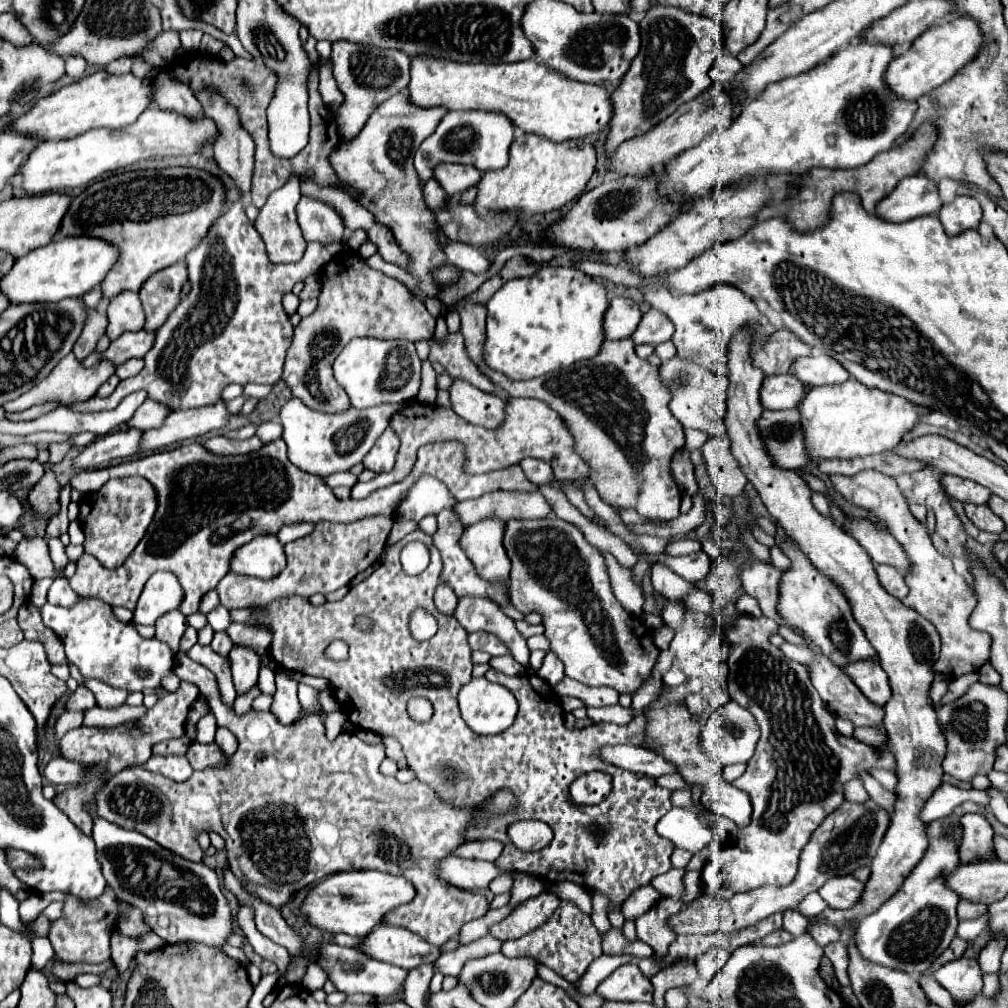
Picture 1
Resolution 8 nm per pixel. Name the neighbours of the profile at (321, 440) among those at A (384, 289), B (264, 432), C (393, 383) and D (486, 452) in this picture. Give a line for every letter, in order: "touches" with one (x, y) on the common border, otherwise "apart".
A: touches (317, 409)
B: touches (282, 427)
C: touches (376, 405)
D: touches (394, 413)

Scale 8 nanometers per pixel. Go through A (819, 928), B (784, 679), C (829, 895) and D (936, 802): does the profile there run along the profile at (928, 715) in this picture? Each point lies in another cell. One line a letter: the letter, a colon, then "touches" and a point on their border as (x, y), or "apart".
A: touches (829, 923)
B: touches (895, 759)
C: touches (853, 905)
D: touches (924, 803)

